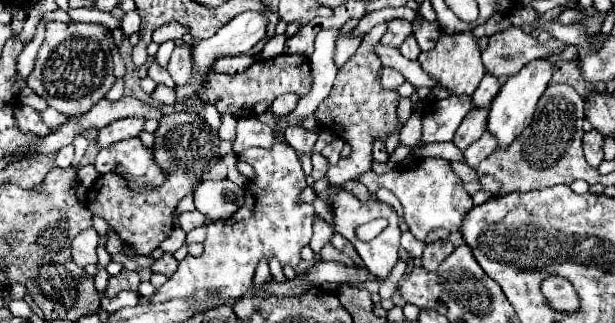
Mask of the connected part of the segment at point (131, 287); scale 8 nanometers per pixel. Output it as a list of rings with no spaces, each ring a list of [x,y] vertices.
[[[121,271],[117,277],[109,279],[109,287],[107,287],[107,297],[115,297],[119,291],[137,291],[139,289],[139,275],[135,271]]]

